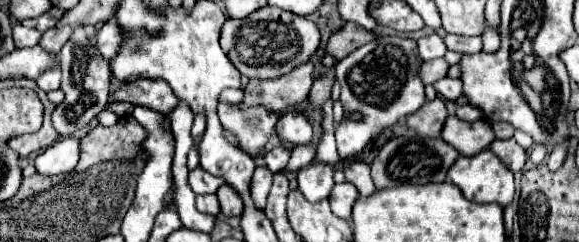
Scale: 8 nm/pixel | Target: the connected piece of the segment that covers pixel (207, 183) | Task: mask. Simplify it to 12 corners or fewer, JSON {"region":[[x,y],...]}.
{"region":[[195,167],[189,187],[195,195],[215,193],[225,181]]}

